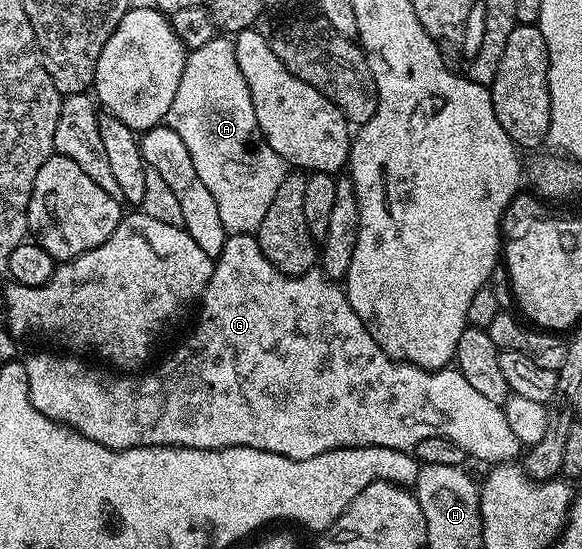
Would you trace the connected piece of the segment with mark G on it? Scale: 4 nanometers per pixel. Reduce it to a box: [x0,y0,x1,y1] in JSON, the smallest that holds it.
[24,234,523,465]

